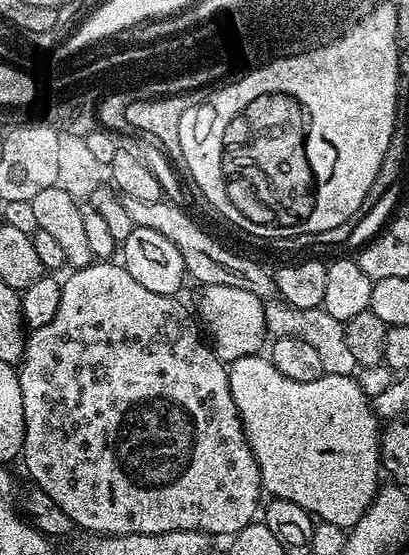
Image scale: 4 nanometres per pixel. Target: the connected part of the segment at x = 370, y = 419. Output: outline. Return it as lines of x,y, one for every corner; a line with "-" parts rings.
254,355
244,357
238,361
232,362
228,366
229,382
231,383
231,399
235,399
235,407
241,416
241,425
245,428
245,438
249,440
251,451
255,455
255,463
259,467
261,476
261,488
270,498
291,499
291,503
299,503
299,507
306,509
318,522
326,521
335,523
335,527
346,531
353,528
359,519
371,507
373,497
379,488
379,482
383,477
383,466
381,463
381,431
379,418
371,404
371,398
364,393
360,383
352,376
333,375
326,373
319,379
311,379
311,383
299,383
299,379
287,379
283,371
279,371
265,355

